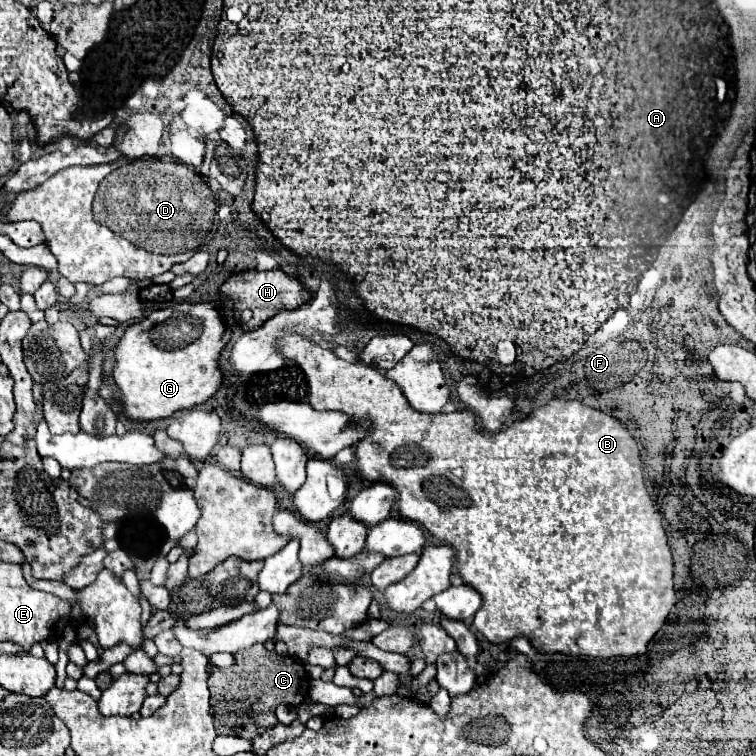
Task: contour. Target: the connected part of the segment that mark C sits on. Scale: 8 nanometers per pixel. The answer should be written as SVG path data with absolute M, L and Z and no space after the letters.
M252 645L250 649L236 653L236 665L214 669L208 679L208 687L212 693L216 733L254 739L278 723L274 711L280 703L298 707L308 699L310 677L298 659L266 651L264 645Z

